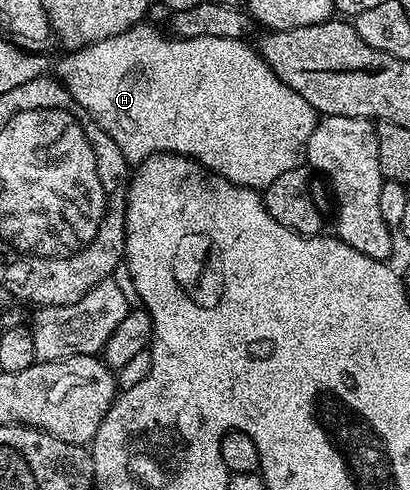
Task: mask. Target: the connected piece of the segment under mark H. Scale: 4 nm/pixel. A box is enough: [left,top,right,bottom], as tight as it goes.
[53,25,317,189]

